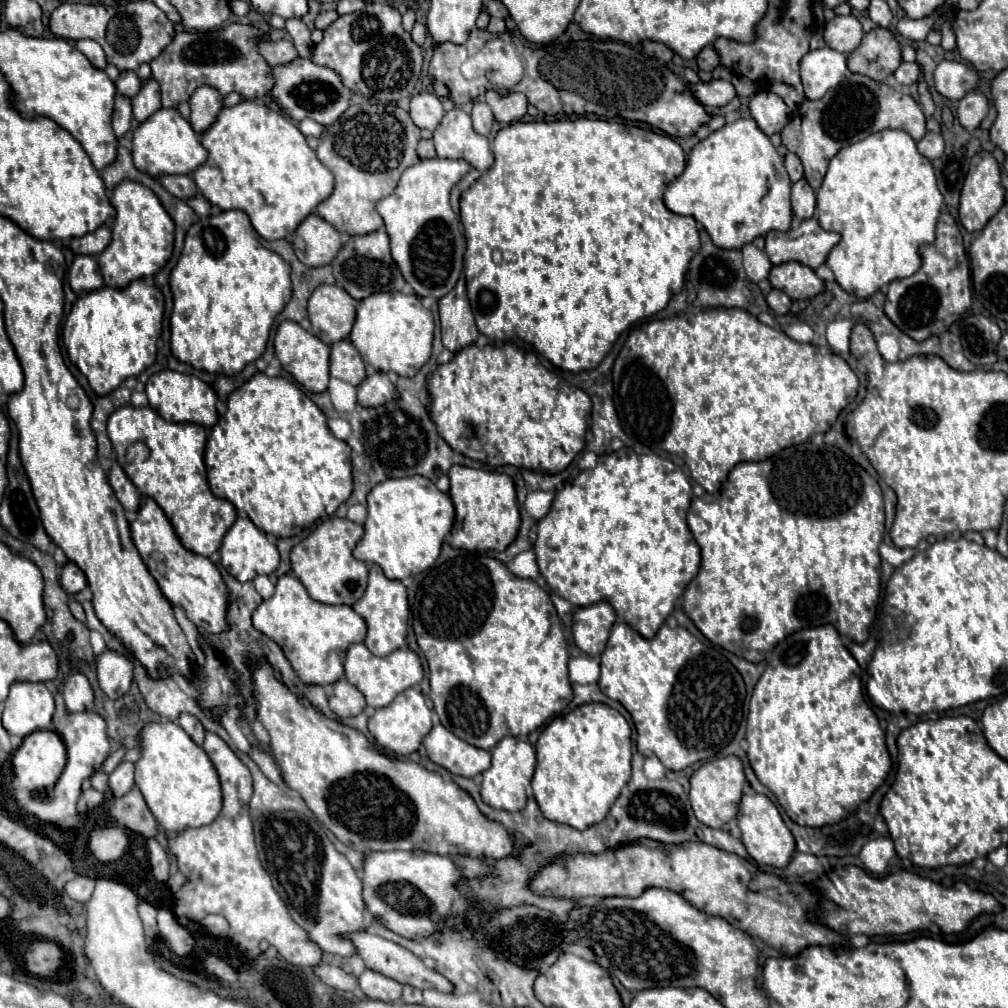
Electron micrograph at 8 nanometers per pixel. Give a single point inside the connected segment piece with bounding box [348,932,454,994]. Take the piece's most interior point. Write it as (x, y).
(390, 959)

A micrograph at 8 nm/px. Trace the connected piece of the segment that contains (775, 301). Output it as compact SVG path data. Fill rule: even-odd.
M772 290L772 292L766 296L766 302L768 302L768 306L770 306L776 314L788 314L790 304L792 304L792 300L790 300L784 292L780 292L780 290Z

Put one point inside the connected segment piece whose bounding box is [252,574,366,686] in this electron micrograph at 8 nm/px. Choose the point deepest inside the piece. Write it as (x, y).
(314, 637)

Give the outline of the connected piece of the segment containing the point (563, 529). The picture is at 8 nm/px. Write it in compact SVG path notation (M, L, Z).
M630 448L602 454L596 468L580 472L574 482L556 494L550 514L538 522L534 550L540 574L556 596L574 606L590 606L604 600L612 604L622 622L644 638L652 638L700 568L700 548L686 524L690 500L692 486L674 462L656 454L636 454Z

